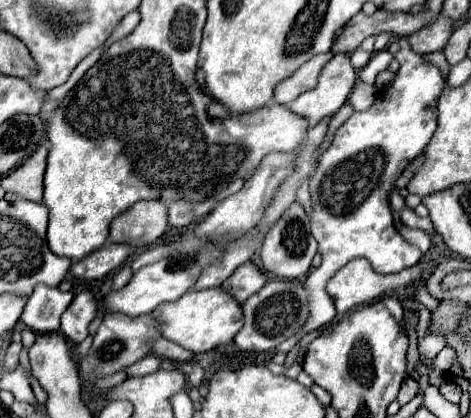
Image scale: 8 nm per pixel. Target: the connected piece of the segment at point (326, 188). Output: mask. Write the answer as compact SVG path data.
M401 38L399 44L401 50L395 58L401 68L397 78L375 98L373 106L365 112L353 112L339 126L311 178L311 234L319 244L323 262L305 278L309 318L295 336L279 346L281 352L288 353L305 334L335 318L337 312L333 308L333 300L329 300L325 284L347 262L365 258L377 274L395 274L415 266L421 258L421 252L405 242L397 232L387 198L407 164L417 158L431 140L437 128L437 100L445 90L447 80L443 72L426 61L423 55L413 54L410 46L405 44L405 38Z

